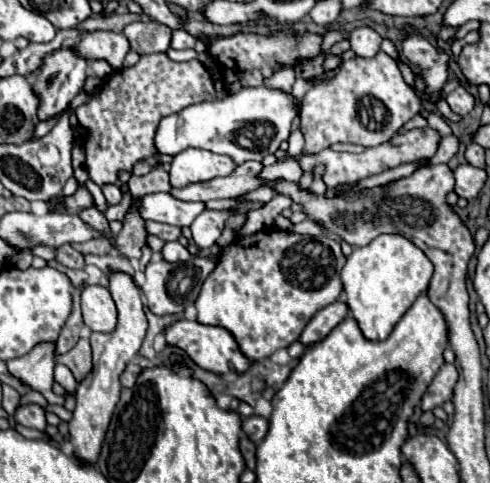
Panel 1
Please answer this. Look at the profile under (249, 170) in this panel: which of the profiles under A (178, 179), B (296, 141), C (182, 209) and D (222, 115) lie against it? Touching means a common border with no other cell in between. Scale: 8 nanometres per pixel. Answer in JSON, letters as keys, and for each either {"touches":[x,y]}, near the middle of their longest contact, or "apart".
{"A":{"touches":[206,180]},"B":"apart","C":{"touches":[182,200]},"D":{"touches":[249,160]}}

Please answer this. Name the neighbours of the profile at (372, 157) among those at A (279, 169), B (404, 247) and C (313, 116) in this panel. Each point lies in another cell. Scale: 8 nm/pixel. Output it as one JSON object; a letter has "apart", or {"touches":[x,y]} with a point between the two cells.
{"A":{"touches":[300,165]},"B":"apart","C":{"touches":[381,143]}}

